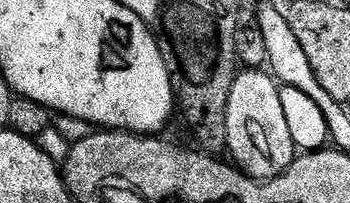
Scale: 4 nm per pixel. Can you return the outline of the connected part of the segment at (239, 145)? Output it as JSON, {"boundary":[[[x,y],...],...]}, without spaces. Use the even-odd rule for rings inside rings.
{"boundary":[[[245,69],[231,85],[231,93],[225,110],[225,143],[233,156],[232,162],[253,179],[268,181],[277,179],[293,163],[299,148],[293,144],[291,129],[287,129],[287,117],[283,113],[281,87],[272,74],[261,69]]]}

